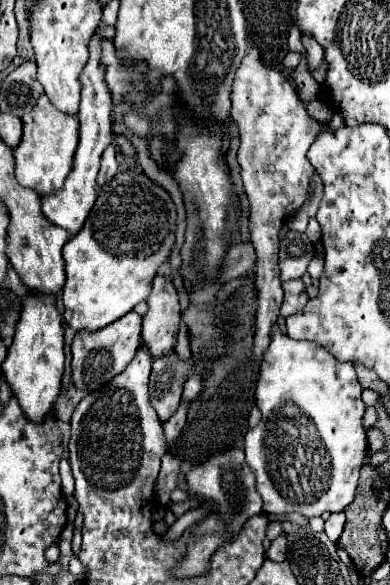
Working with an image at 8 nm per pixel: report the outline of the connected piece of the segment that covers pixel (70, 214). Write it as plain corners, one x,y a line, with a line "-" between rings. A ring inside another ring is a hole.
99,26
89,42
89,60
85,64
85,70
81,74
81,106
79,106
79,118
81,118
81,128
79,128
79,148
75,152
75,164
73,164
73,172
69,174
69,178
65,180
65,186
61,190
57,190
55,194
47,194
43,196
43,214
49,222
53,222
55,226
65,228
71,236
75,236
91,206
95,204
97,199
97,172
100,168
101,154
103,150
113,142
113,130
111,130
111,92
103,80
103,68
99,66
99,40
101,38
113,38
115,36
115,28
113,26

